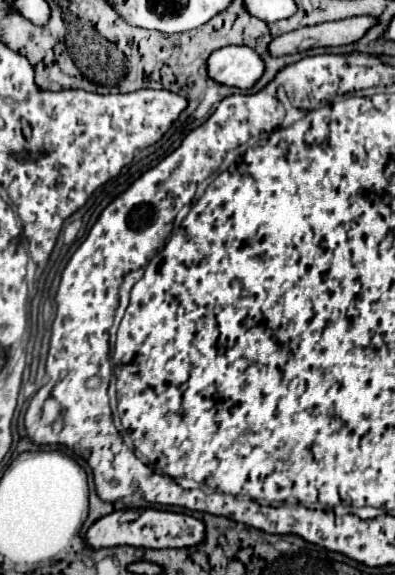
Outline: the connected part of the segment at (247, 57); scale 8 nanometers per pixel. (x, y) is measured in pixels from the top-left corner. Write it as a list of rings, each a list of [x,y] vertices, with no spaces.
[[[221,47],[207,61],[209,75],[223,85],[251,89],[265,73],[265,63],[251,47]]]

